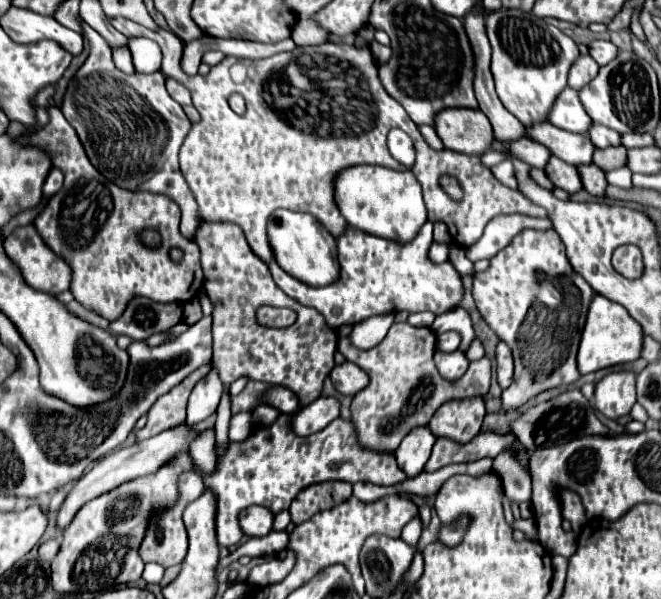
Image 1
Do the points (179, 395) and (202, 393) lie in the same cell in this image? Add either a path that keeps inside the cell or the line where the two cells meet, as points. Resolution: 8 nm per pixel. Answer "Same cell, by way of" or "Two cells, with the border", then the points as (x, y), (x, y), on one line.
Two cells, with the border (185, 424), (187, 419), (187, 404), (192, 389), (196, 386), (196, 383), (200, 379), (202, 379), (202, 377), (205, 377), (210, 372), (212, 365)

